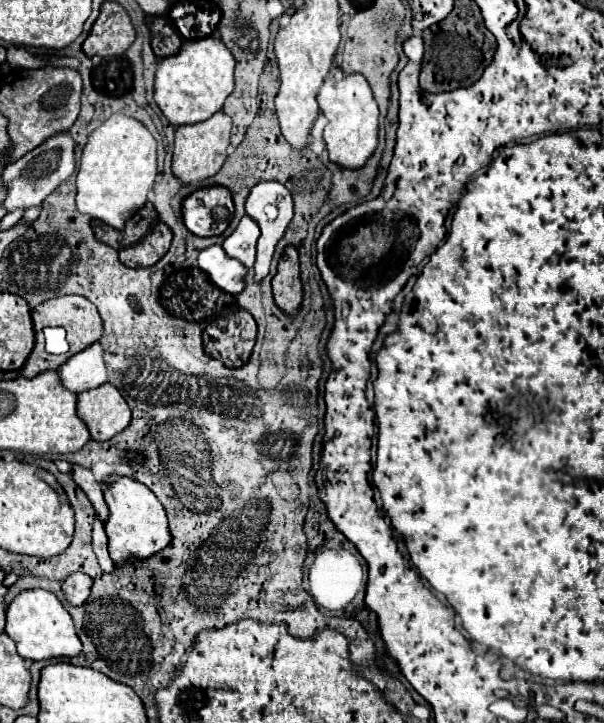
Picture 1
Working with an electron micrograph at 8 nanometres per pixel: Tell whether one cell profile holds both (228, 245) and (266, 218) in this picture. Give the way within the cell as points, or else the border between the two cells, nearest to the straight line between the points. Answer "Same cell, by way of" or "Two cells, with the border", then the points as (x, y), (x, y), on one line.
Two cells, with the border (244, 215), (250, 216), (253, 220), (255, 220), (255, 222), (257, 222), (260, 228), (260, 236), (256, 243), (256, 260), (252, 268)

